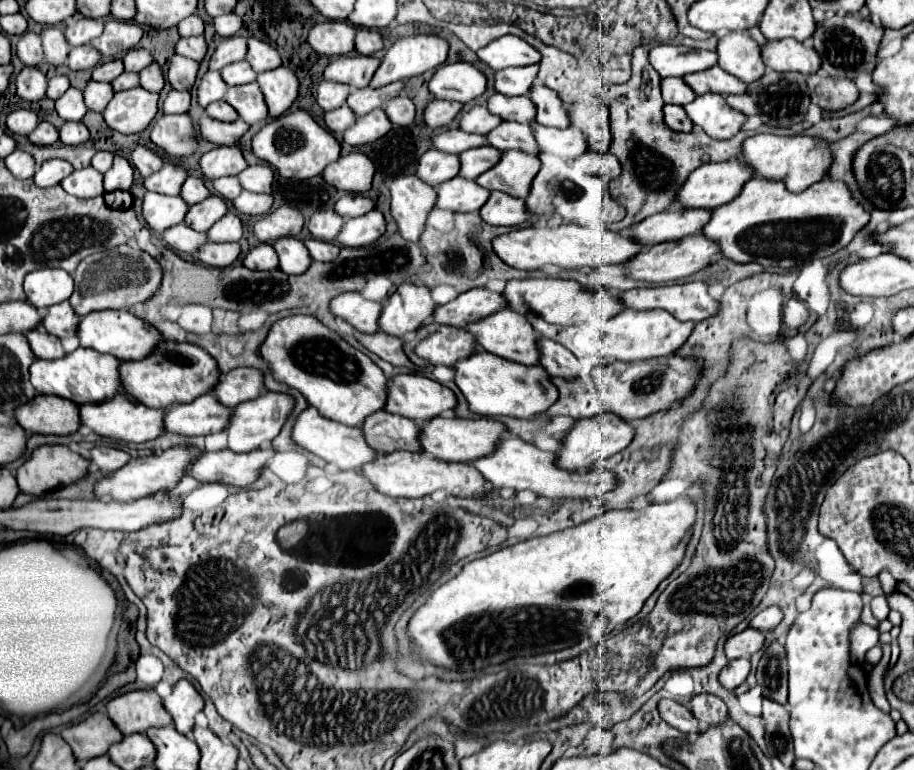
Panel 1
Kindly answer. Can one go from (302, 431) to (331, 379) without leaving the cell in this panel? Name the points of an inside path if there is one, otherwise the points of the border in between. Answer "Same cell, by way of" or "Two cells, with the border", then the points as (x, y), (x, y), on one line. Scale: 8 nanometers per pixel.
Two cells, with the border (310, 405), (329, 420), (335, 420), (335, 422), (340, 422), (347, 426), (362, 428)

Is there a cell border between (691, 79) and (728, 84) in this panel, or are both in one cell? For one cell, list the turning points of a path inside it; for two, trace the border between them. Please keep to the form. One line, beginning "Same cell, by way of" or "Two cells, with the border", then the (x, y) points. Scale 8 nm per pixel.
Same cell, by way of (712, 81)

